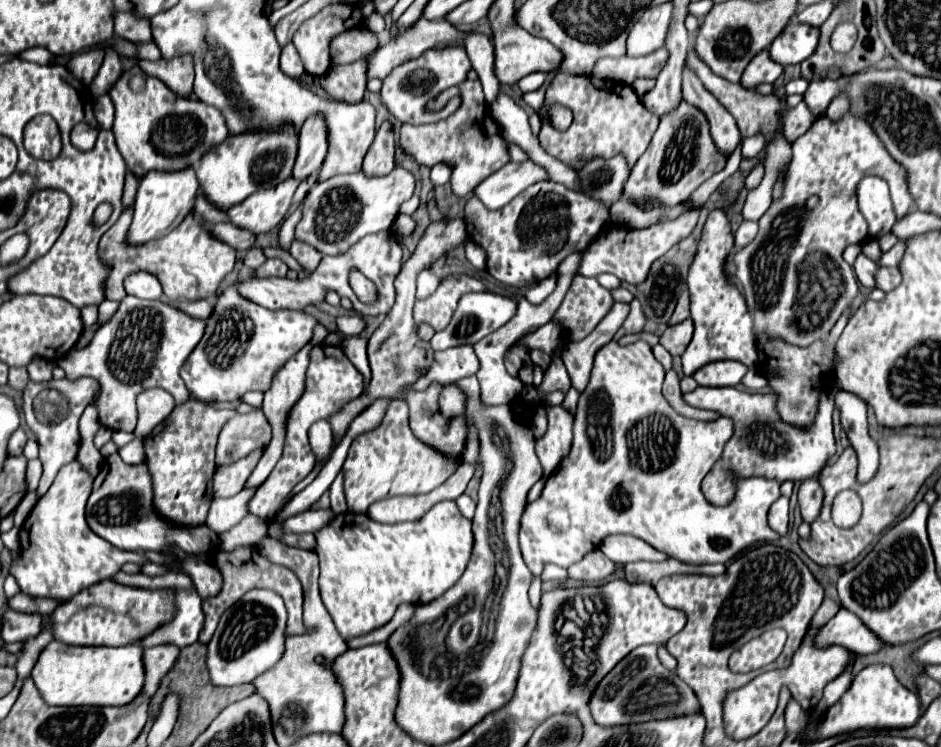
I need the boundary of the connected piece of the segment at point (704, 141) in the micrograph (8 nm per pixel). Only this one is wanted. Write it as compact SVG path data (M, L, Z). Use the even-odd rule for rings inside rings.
M682 102L680 108L660 118L660 126L648 150L632 168L632 174L624 186L624 194L628 198L650 196L658 198L664 206L678 206L686 202L702 182L720 172L724 166L726 160L718 156L718 150L710 140L710 126L706 124L706 116L702 116L698 108L690 108L690 104Z

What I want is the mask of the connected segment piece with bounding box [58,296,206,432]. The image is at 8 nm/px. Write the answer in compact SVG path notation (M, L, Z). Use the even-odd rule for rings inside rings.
M126 296L120 302L116 314L96 332L92 342L82 350L72 348L66 356L62 356L62 360L58 360L58 366L64 368L66 378L74 380L80 376L92 376L100 382L102 396L98 400L98 412L102 426L110 430L134 432L138 422L136 396L140 392L158 386L168 390L176 404L188 400L190 392L186 390L178 370L200 342L204 328L206 320L192 318L162 300L140 300L136 296ZM148 328L156 328L152 330L150 340ZM148 346L152 350L150 360Z

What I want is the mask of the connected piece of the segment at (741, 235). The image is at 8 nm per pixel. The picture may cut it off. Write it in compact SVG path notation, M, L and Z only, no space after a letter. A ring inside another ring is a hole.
M742 222L734 234L736 236L736 248L748 246L756 234L758 234L758 222Z

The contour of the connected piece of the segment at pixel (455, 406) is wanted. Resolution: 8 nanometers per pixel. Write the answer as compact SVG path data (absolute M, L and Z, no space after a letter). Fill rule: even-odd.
M448 384L442 394L440 394L440 412L442 416L464 416L464 402L466 398L462 396L462 390L456 384Z

